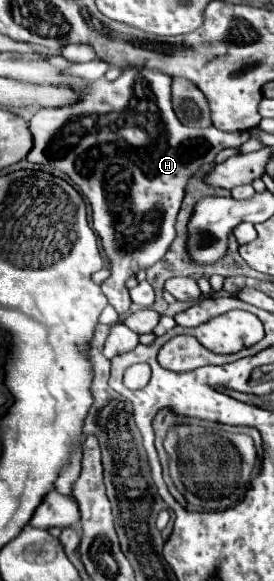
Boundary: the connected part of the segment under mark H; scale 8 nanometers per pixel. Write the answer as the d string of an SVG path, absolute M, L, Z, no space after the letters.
M126 65L122 67L122 73L116 81L98 79L92 93L82 97L78 103L56 109L40 109L30 121L34 145L26 159L30 163L42 165L46 165L48 159L52 167L64 171L74 181L74 185L82 191L92 207L92 227L102 241L104 257L110 267L110 277L100 287L108 297L108 303L118 311L118 315L128 313L132 305L126 281L138 271L158 263L176 239L176 217L184 199L186 181L200 165L214 161L218 151L226 147L240 147L250 137L248 131L228 133L216 127L184 127L174 115L170 103L170 83L172 79L158 69Z

